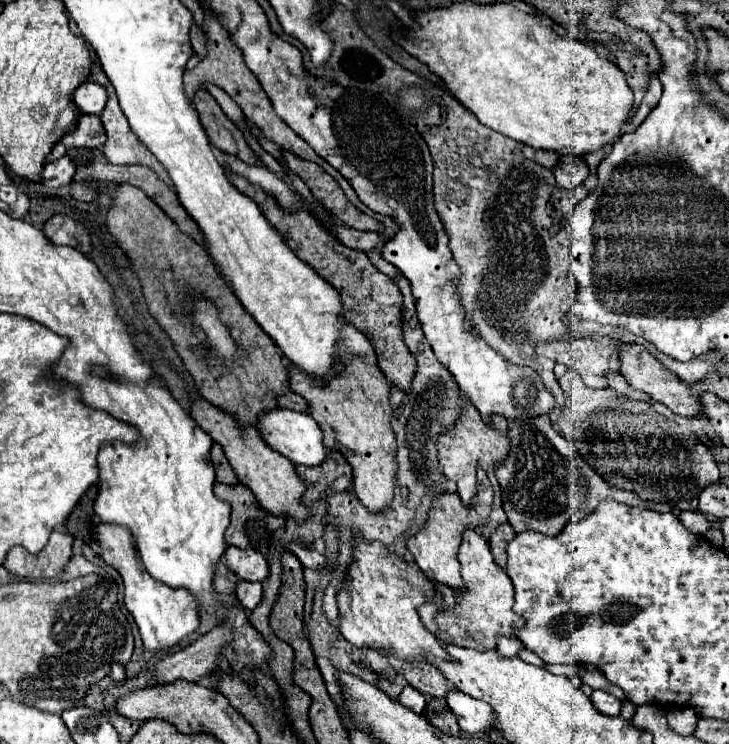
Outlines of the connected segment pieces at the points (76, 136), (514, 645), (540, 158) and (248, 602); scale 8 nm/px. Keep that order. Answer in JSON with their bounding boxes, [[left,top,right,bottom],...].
[[46,114,107,163],[497,636,523,656],[523,146,557,168],[237,580,263,608]]

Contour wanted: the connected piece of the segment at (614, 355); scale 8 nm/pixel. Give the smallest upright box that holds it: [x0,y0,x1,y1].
[535,334,621,390]

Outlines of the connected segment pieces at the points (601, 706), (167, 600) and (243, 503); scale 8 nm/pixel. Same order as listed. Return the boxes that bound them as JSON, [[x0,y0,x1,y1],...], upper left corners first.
[[591,690,621,716],[97,524,199,652],[215,484,285,554]]

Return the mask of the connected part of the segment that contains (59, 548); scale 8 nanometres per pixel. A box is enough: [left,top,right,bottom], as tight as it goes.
[3,532,73,580]

